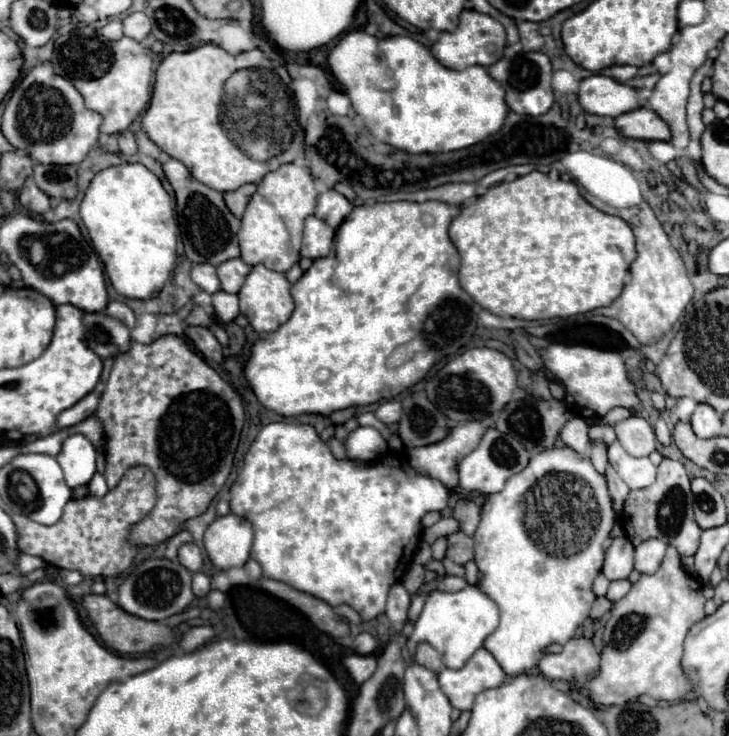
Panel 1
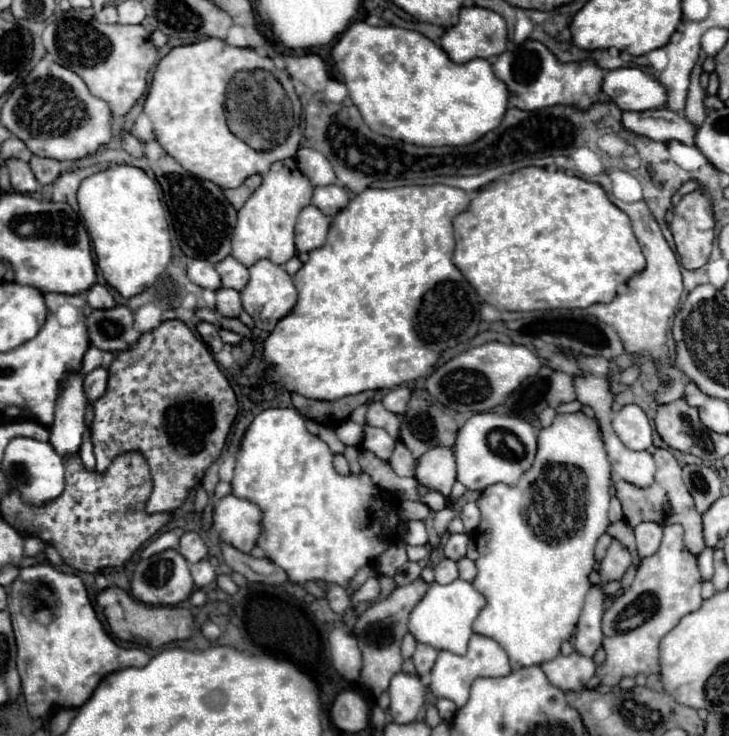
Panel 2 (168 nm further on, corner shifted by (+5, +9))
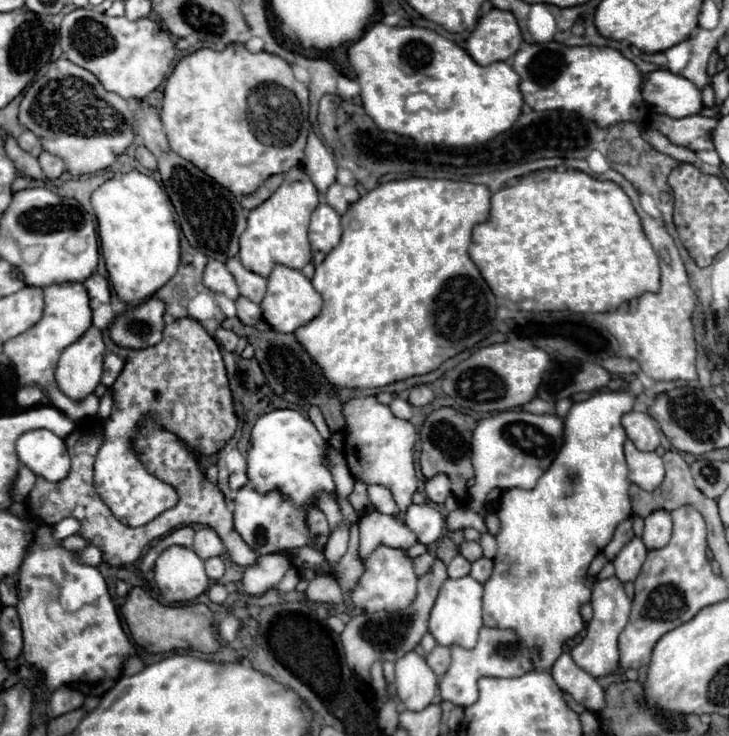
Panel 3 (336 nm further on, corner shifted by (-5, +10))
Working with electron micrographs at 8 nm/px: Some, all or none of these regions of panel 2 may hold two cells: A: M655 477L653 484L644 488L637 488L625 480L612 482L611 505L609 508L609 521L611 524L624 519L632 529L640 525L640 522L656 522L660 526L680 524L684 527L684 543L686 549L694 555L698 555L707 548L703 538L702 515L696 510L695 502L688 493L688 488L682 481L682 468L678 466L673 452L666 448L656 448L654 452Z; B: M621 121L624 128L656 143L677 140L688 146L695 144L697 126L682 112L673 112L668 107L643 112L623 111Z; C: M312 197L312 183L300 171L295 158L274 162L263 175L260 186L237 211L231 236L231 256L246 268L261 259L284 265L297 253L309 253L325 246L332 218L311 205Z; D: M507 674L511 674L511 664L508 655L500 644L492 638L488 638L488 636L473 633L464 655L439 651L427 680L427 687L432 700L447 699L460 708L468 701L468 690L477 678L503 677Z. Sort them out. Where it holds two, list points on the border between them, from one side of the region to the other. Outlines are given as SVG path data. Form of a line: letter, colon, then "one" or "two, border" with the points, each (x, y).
A: two, border (612, 485), (615, 498), (622, 510), (623, 518)
B: one
C: two, border (310, 205), (306, 205), (299, 212), (295, 221), (294, 244), (297, 252)
D: one

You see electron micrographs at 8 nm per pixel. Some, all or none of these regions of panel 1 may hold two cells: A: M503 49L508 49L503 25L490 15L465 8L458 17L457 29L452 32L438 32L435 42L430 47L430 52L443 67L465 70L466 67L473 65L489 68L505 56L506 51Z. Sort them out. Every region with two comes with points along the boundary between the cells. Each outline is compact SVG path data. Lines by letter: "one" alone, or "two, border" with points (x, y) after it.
A: one

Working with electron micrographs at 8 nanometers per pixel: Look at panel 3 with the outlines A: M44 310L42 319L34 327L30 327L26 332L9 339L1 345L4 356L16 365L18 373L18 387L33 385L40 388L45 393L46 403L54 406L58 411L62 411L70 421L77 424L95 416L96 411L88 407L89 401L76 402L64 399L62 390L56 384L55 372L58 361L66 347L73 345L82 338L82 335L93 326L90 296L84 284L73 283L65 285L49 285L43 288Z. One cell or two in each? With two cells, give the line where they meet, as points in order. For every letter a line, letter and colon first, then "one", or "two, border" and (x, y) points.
A: one

